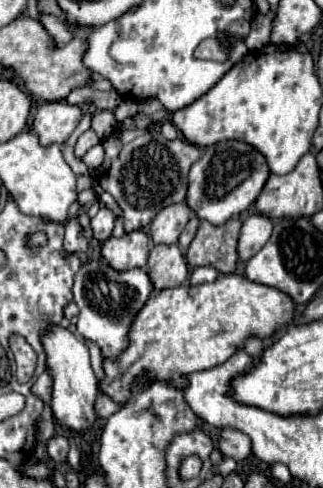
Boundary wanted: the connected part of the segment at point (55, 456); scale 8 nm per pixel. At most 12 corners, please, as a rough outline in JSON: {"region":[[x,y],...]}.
{"region":[[63,436],[47,442],[49,458],[55,464],[67,460],[69,442]]}

